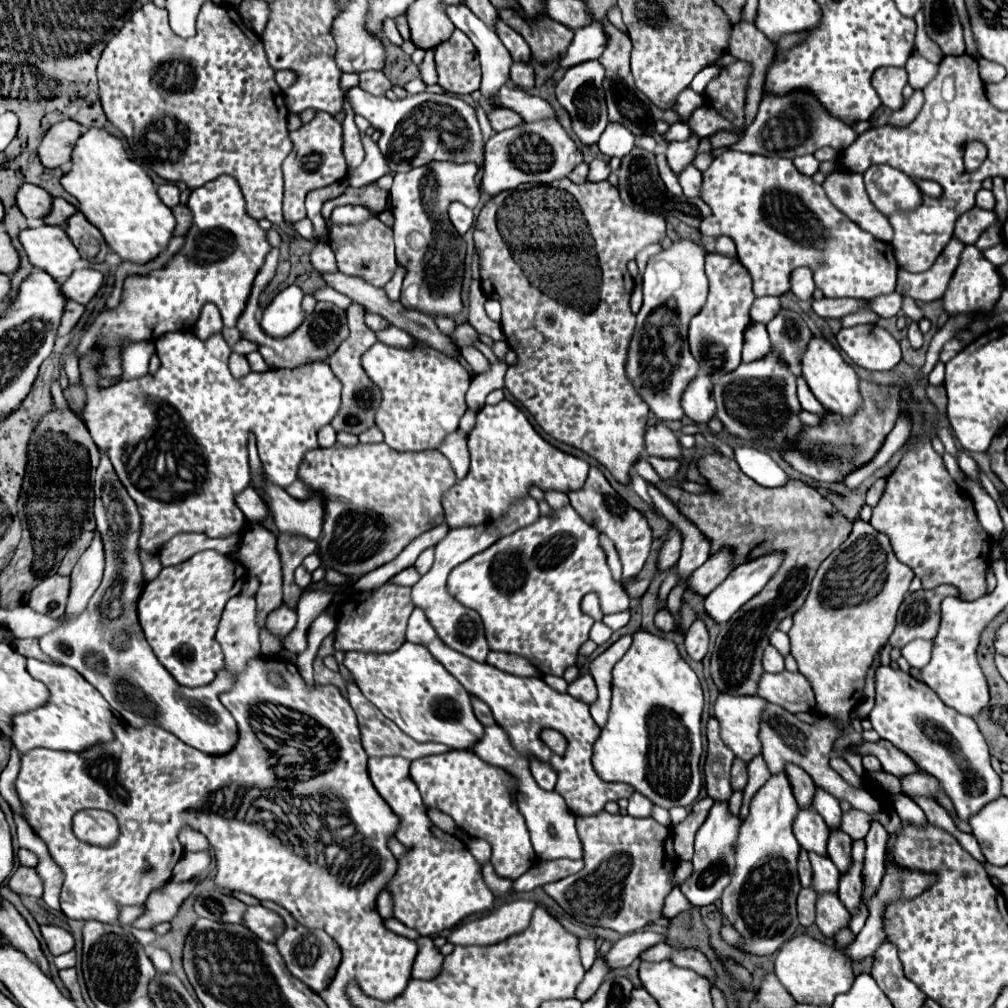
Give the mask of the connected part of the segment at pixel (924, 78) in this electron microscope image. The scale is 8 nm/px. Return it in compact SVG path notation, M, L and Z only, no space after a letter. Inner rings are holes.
M913 52L906 62L905 69L908 74L908 83L914 89L923 89L936 76L938 65Z

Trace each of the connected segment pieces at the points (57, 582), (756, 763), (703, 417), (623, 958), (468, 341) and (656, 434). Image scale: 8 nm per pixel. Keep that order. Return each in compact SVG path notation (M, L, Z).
M55 574L45 578L31 590L27 606L51 618L61 618L65 614L67 596L69 596L69 578Z
M757 756L755 760L749 762L747 774L749 774L749 780L747 780L747 786L743 788L743 804L741 804L741 812L739 812L741 820L747 818L751 798L753 798L753 796L757 794L757 790L769 780L769 772L767 772L767 766L763 764L763 756Z
M695 376L683 396L681 396L681 408L693 422L709 422L715 416L715 400L711 396L713 382L709 376Z
M641 930L641 932L633 932L633 934L627 934L623 936L621 940L617 940L611 950L607 954L603 954L603 962L605 966L609 966L611 970L615 968L625 968L629 966L635 958L639 958L639 954L659 942L667 942L665 936L661 934L655 934L655 932L647 932L647 930Z
M467 322L457 324L457 328L455 328L453 334L449 334L449 336L451 336L451 340L457 342L459 348L461 348L461 346L471 346L471 344L477 340L477 332L475 332Z
M663 422L647 428L645 450L649 456L659 456L659 458L679 458L681 456L681 446L679 446L677 436Z

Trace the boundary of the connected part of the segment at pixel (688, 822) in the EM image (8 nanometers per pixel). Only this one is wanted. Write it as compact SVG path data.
M707 798L699 800L697 804L693 804L693 810L689 812L689 816L679 826L675 826L673 844L675 844L675 852L677 852L679 860L691 860L693 858L695 832L705 822L711 806L713 806L713 800L707 800Z

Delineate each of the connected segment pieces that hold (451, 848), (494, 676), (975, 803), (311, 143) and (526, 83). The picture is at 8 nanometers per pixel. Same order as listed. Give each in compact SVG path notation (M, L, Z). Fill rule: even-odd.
M369 758L369 778L381 798L399 818L395 838L409 848L397 860L397 872L387 882L387 892L393 898L393 916L405 926L417 930L421 936L441 934L465 916L493 908L493 892L483 882L481 864L471 856L461 840L435 828L427 816L427 808L415 782L409 776L409 760L395 758Z
M415 608L409 616L407 629L405 633L406 641L413 644L421 644L425 646L435 660L439 660L449 674L453 674L461 686L481 698L493 712L493 718L499 726L503 726L503 730L509 734L511 744L525 756L525 754L533 754L539 760L551 764L553 770L559 770L559 780L555 786L555 792L565 794L565 802L569 806L569 810L577 816L591 816L599 810L603 810L603 806L611 800L621 800L621 798L629 798L633 794L633 788L629 784L615 784L615 782L603 782L597 772L591 766L591 752L593 752L593 742L597 740L597 736L601 734L601 728L595 724L595 720L589 714L589 706L583 704L581 700L569 696L569 694L561 694L557 690L553 690L551 686L547 686L541 678L519 678L507 672L497 670L491 664L479 664L473 662L471 658L447 648L437 632L431 628L431 624L427 622L425 614L421 608ZM543 728L553 728L559 730L565 738L567 738L567 752L563 756L553 754L539 738Z
M879 666L877 696L869 722L883 740L905 752L919 768L941 782L961 820L967 820L987 802L1001 796L1001 778L991 768L989 748L975 720L953 708L945 708L939 696L911 674L893 670L891 666Z
M317 112L317 116L311 122L303 124L295 132L289 132L289 138L293 142L293 150L283 160L283 178L285 178L283 216L285 222L297 222L305 216L307 192L343 180L347 176L347 164L343 156L343 128L327 112Z
M513 62L511 64L511 82L523 90L531 90L535 86L533 66L525 64L525 62Z

